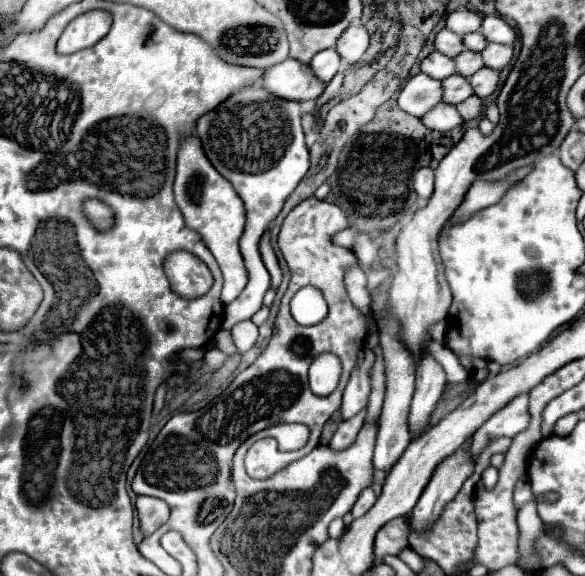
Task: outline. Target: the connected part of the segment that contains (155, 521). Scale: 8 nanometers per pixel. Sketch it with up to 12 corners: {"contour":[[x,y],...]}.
{"contour":[[138,496],[144,536],[156,532],[170,516],[166,502]]}

